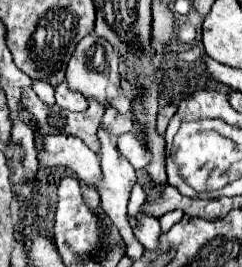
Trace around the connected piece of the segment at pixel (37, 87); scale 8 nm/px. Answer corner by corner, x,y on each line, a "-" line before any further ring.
36,79
34,80
32,88
43,102
48,105
55,104
55,92
49,83

